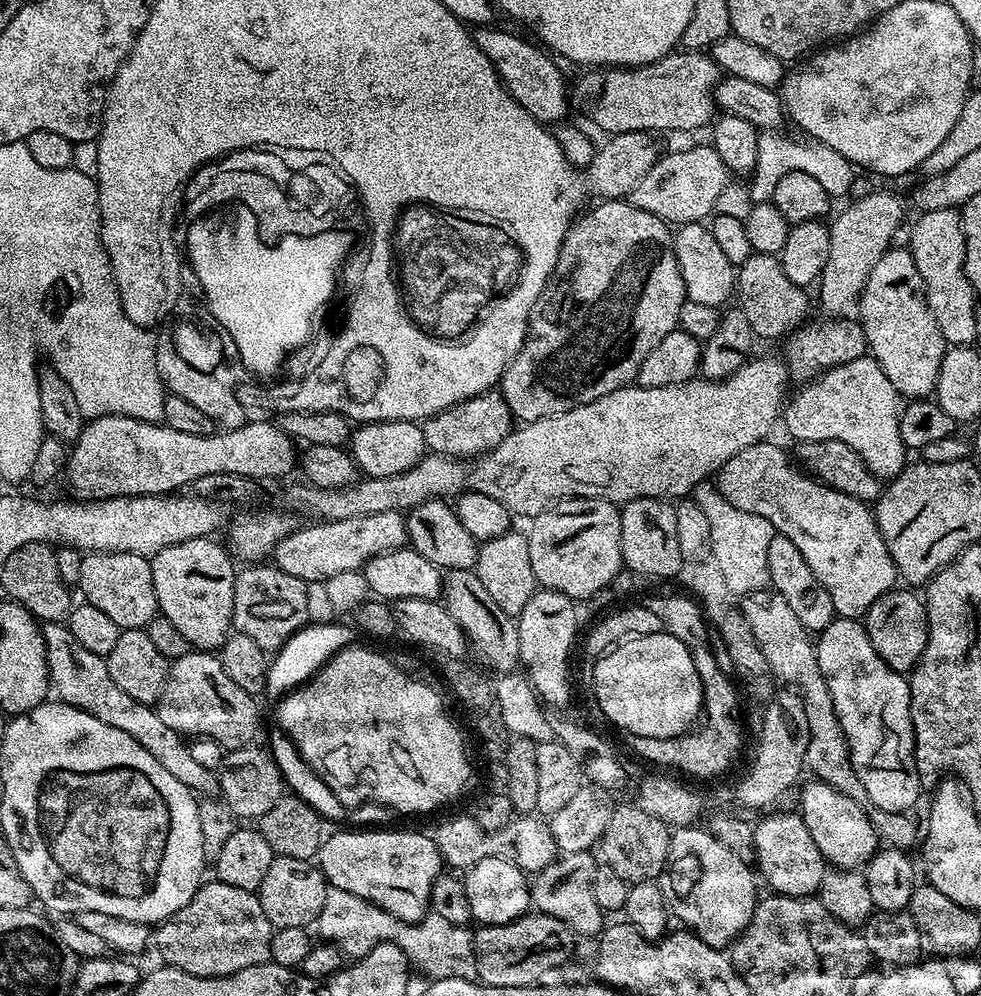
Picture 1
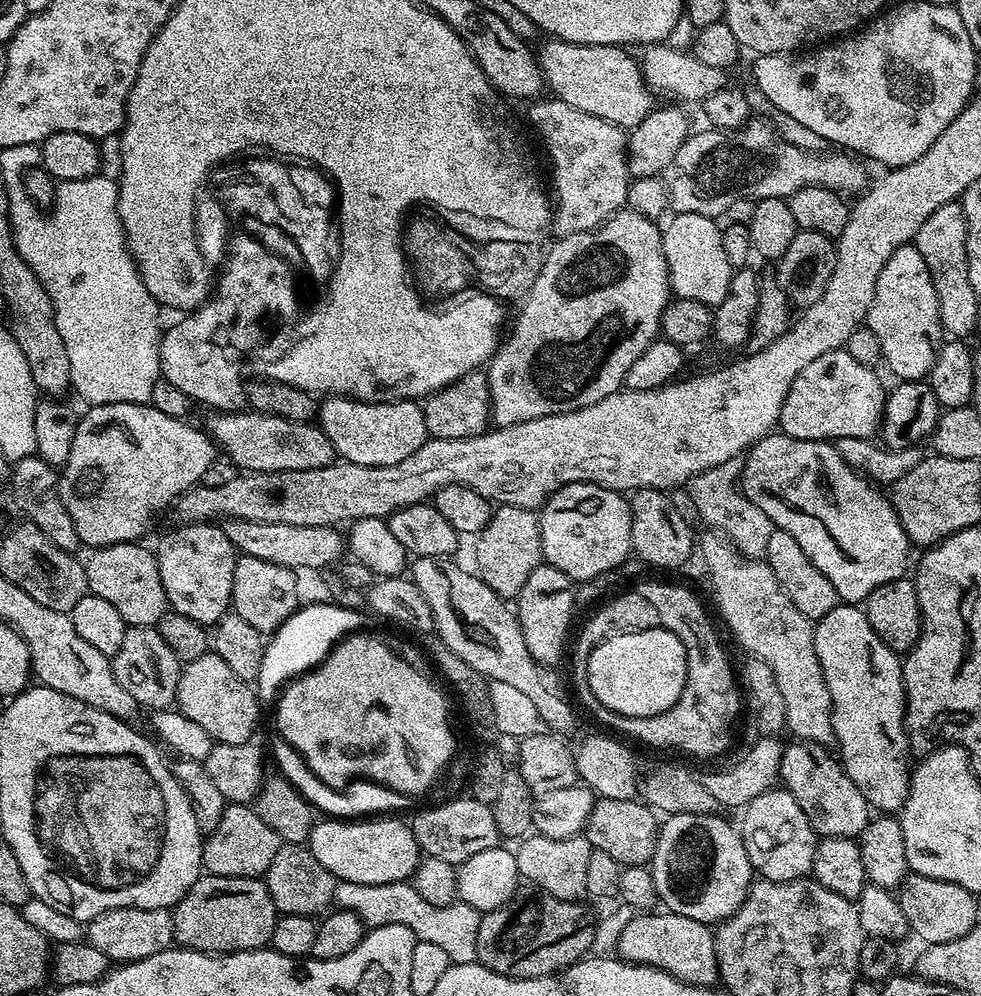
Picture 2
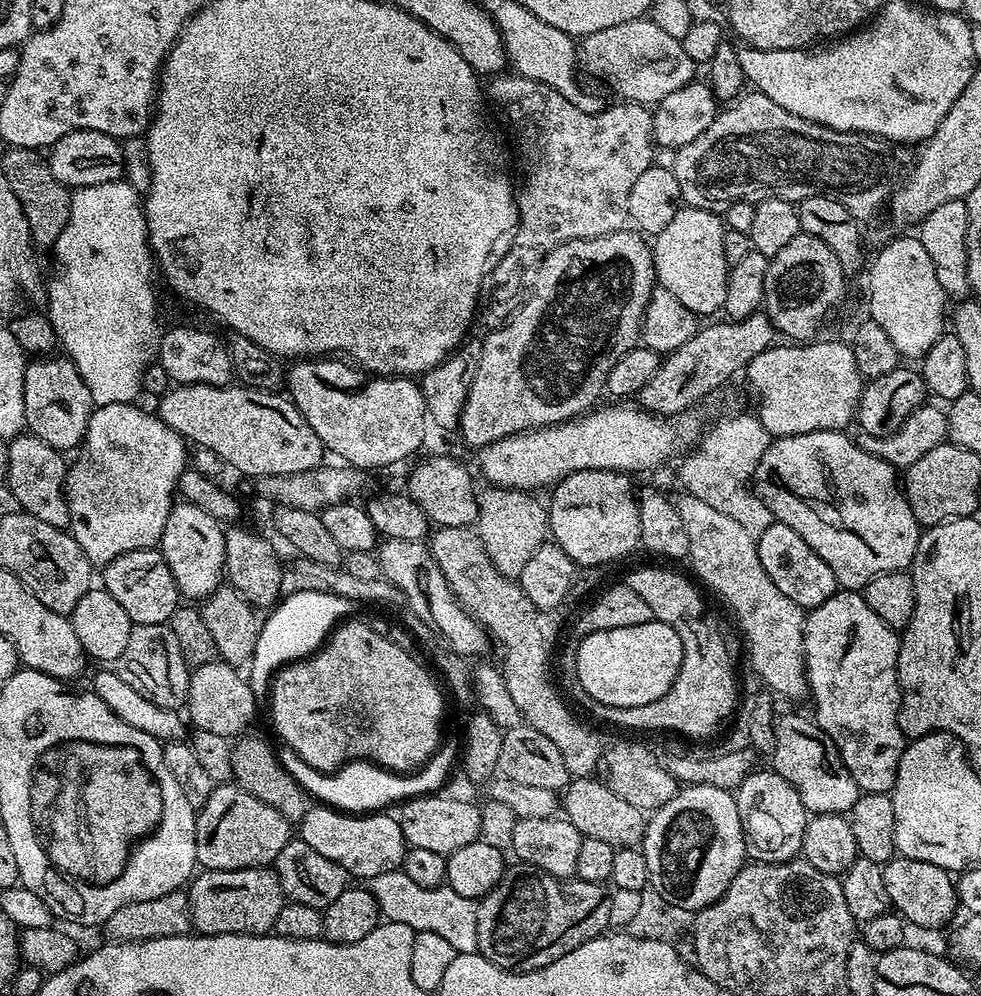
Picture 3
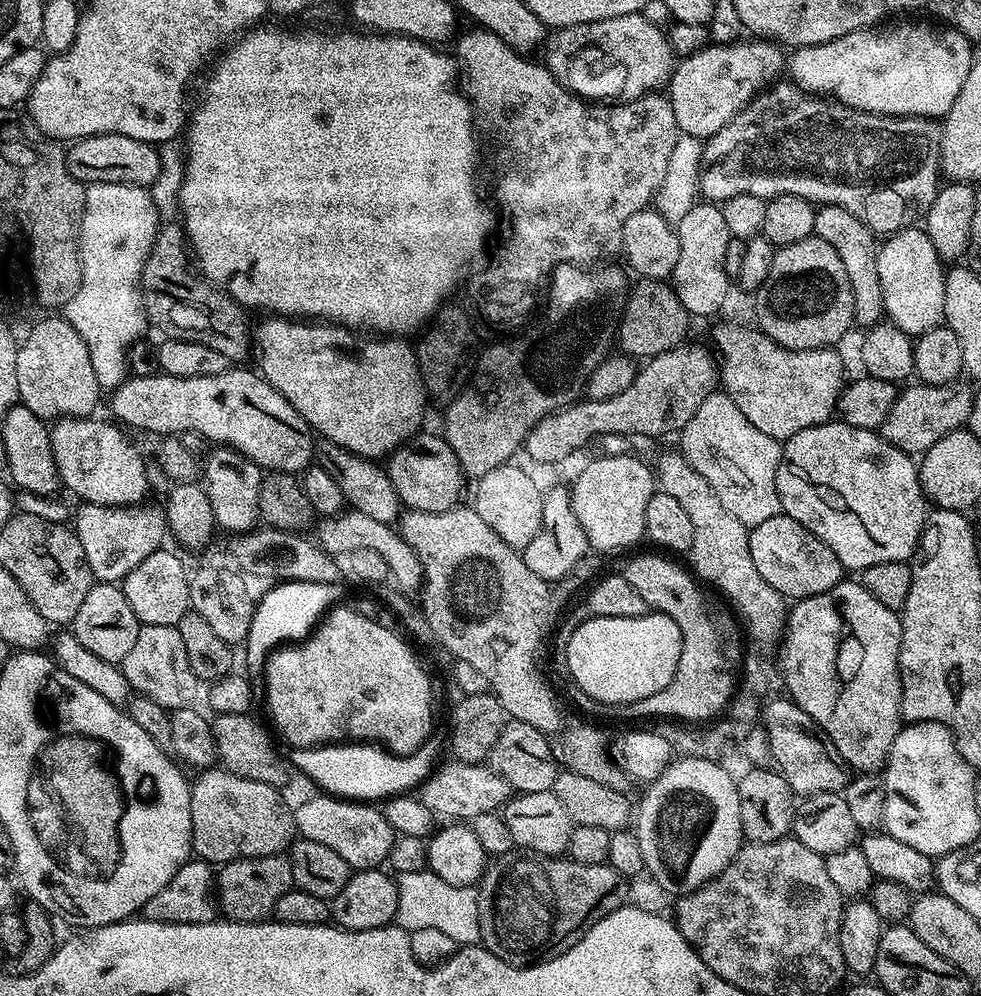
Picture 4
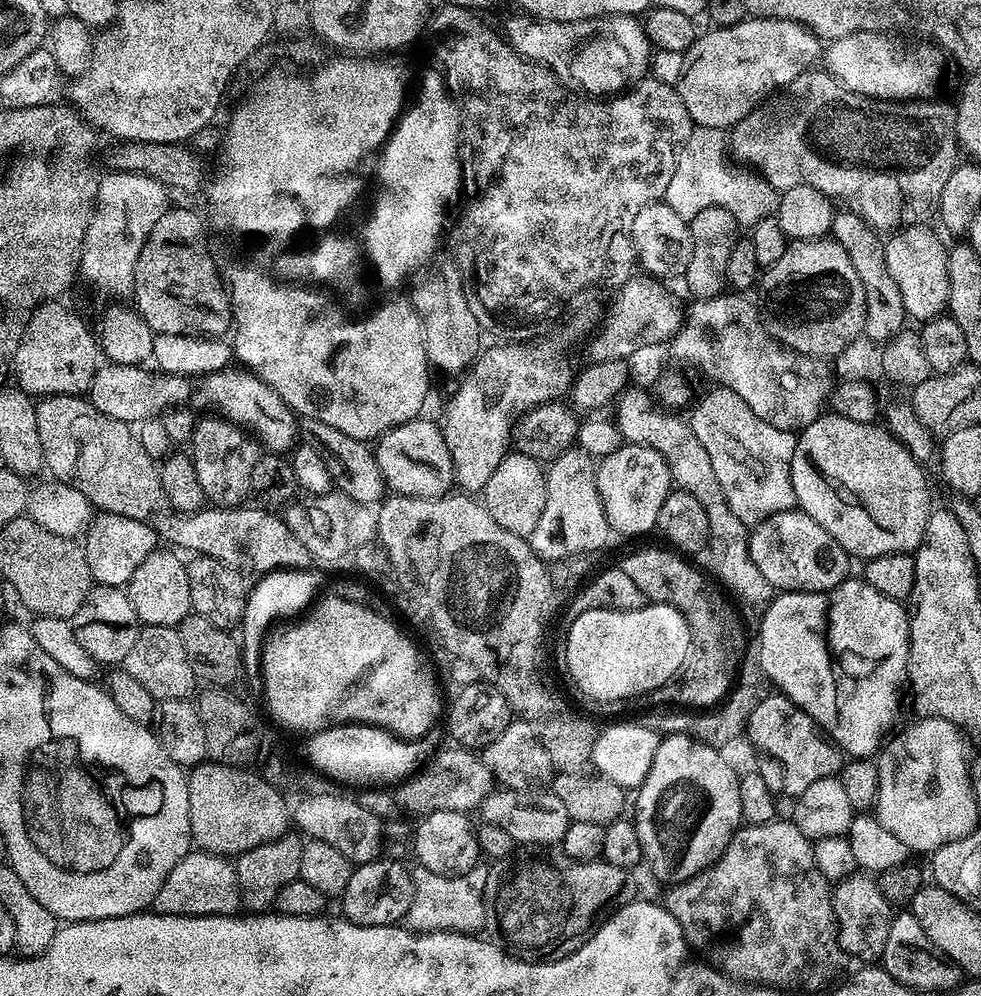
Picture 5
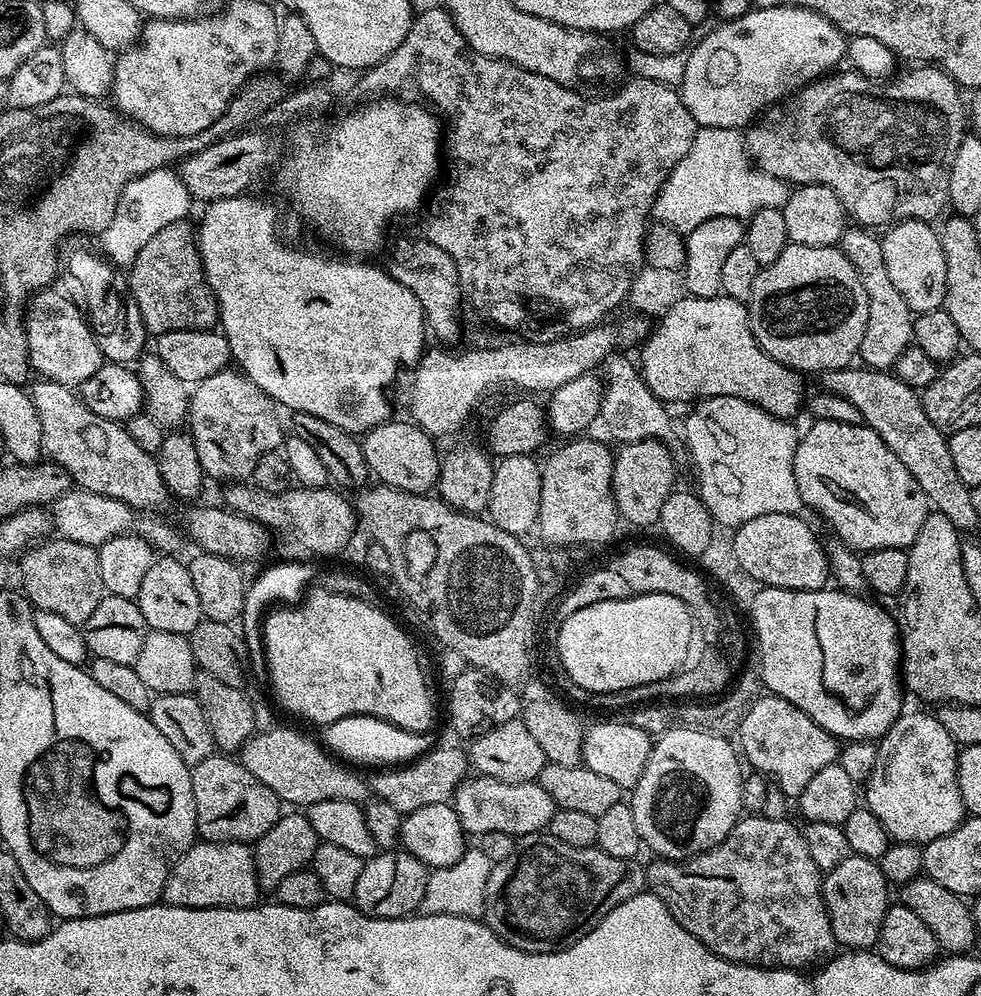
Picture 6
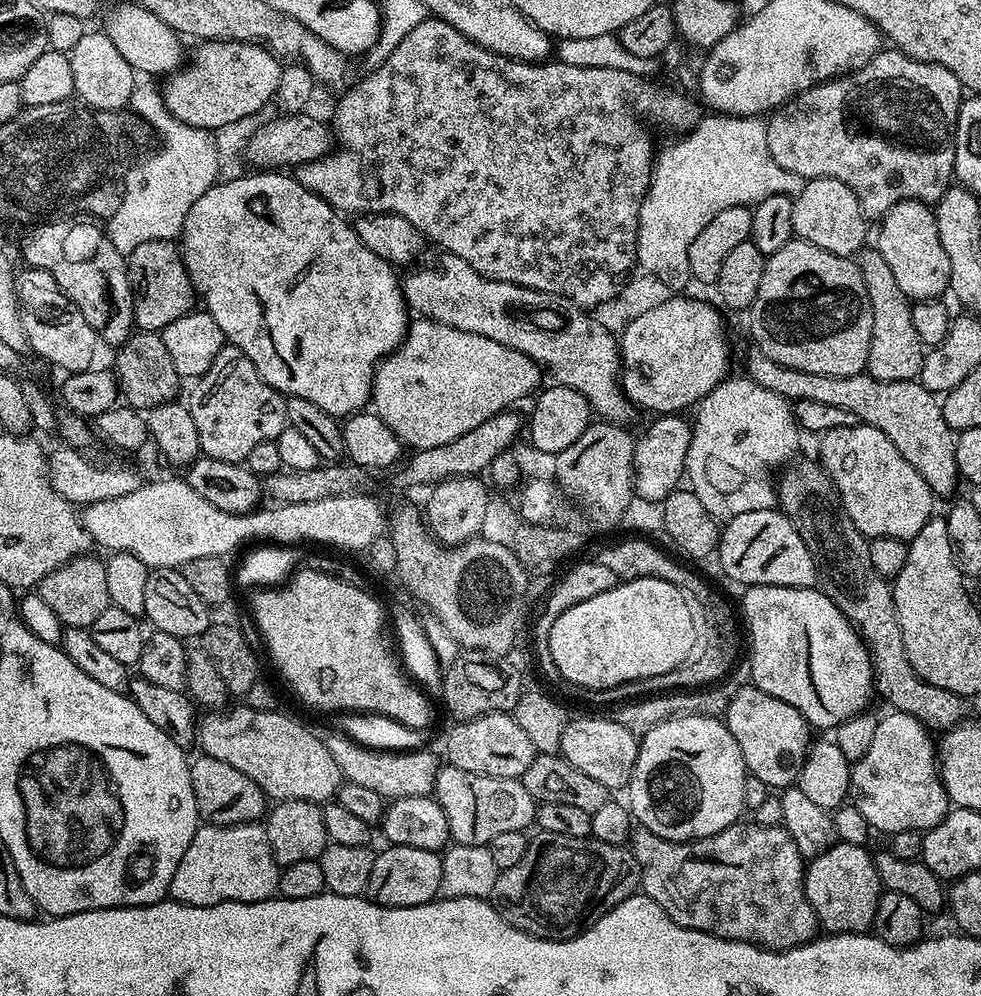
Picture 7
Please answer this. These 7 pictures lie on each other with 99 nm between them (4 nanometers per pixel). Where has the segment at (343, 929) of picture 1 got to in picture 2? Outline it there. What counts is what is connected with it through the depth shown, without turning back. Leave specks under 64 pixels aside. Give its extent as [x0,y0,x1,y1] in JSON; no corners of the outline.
[334,883,482,964]

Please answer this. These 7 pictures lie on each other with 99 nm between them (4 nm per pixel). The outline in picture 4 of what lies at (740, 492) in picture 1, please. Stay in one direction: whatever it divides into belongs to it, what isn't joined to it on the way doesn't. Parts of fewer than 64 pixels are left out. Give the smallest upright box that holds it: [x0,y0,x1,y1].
[776,422,926,574]

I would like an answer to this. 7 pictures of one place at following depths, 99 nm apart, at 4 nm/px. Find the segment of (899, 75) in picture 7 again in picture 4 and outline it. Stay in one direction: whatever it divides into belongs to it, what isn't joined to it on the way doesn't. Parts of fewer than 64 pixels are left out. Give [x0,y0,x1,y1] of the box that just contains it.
[698,82,942,234]

